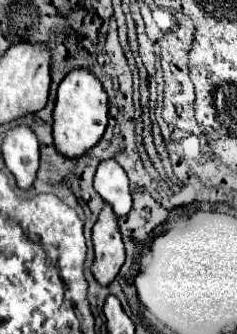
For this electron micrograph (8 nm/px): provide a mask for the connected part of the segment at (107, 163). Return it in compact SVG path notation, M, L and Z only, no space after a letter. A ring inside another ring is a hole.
M115 158L103 160L95 174L95 190L103 202L111 204L117 216L125 216L131 210L131 190L125 170L117 164Z

